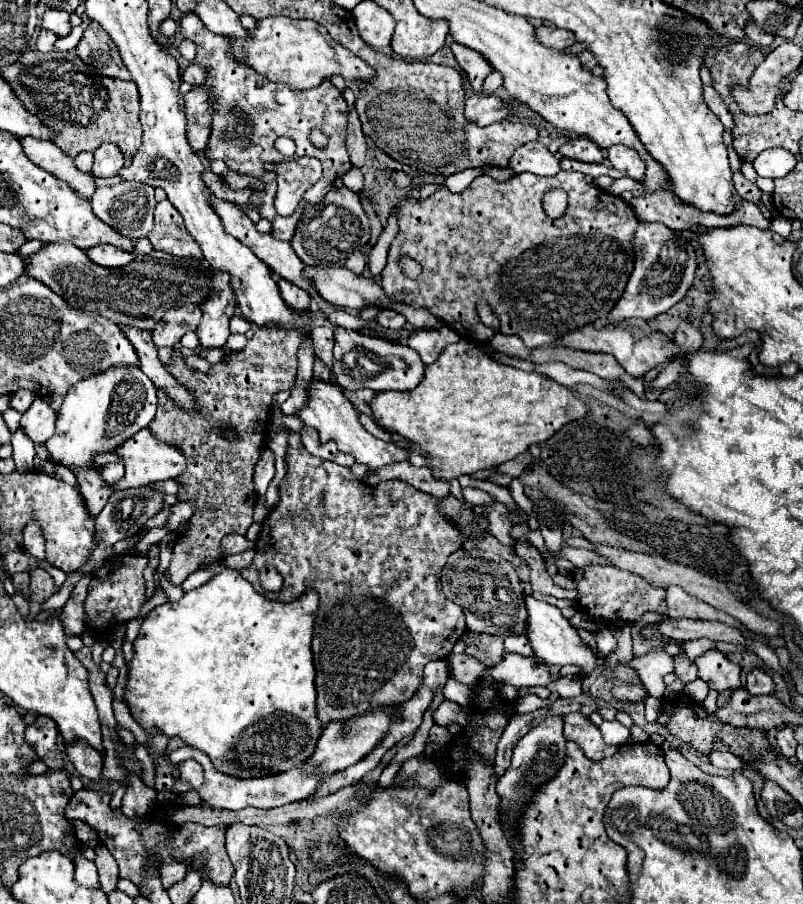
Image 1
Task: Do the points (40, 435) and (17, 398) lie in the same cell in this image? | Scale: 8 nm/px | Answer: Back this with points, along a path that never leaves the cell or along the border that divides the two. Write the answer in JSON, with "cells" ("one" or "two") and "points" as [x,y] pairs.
{"cells":"two","points":[[22,413],[25,413],[31,407],[31,404],[35,401],[36,396]]}

